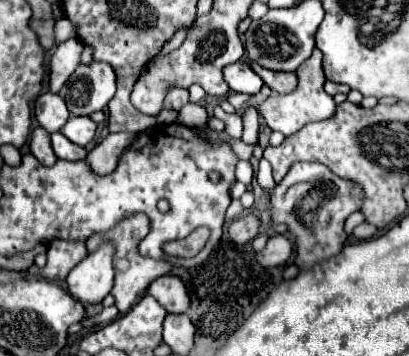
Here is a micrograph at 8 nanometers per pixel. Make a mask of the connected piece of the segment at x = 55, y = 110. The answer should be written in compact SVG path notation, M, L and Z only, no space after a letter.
M56 93L40 95L34 105L34 115L36 115L36 121L48 133L60 131L66 125L66 121L70 119L70 113L66 111L66 103L62 103L62 97Z

